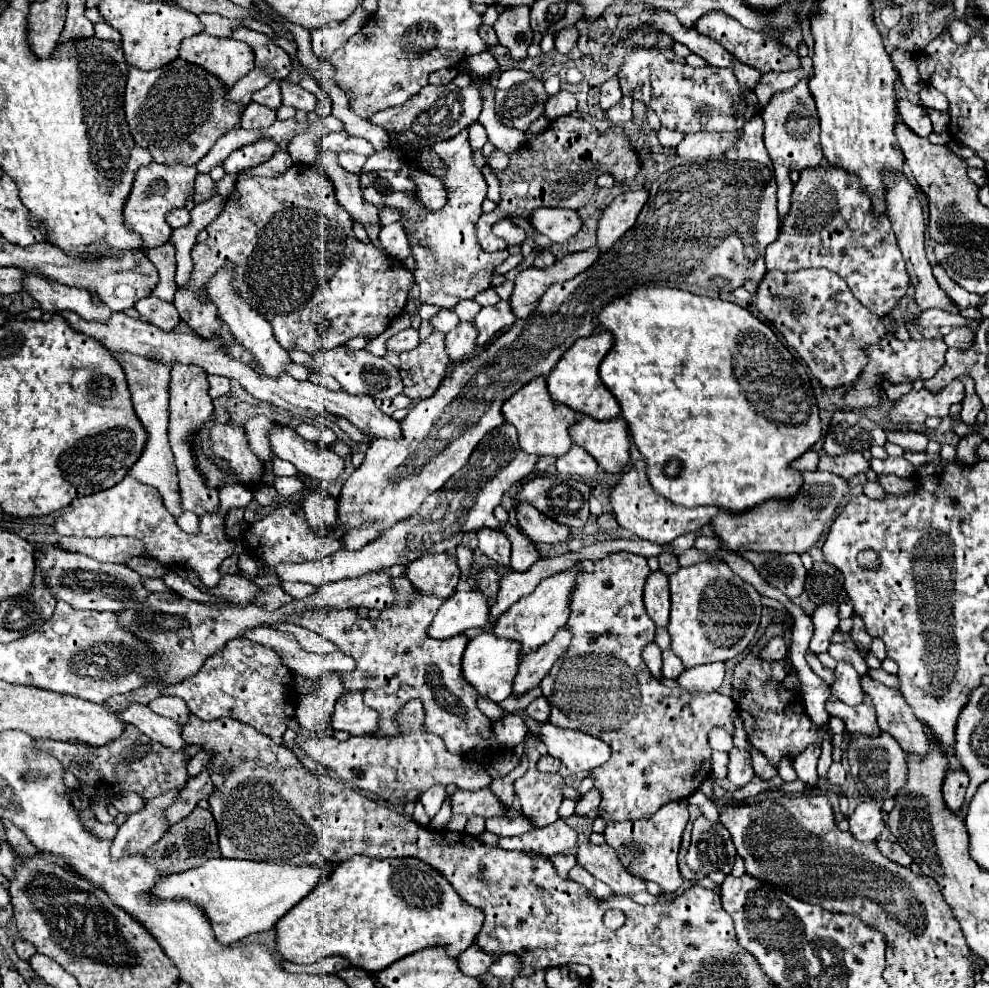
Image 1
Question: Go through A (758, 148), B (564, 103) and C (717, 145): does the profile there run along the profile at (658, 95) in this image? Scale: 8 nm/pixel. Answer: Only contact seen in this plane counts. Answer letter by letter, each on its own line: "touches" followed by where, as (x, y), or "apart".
A: touches (749, 120)
B: apart
C: touches (711, 131)

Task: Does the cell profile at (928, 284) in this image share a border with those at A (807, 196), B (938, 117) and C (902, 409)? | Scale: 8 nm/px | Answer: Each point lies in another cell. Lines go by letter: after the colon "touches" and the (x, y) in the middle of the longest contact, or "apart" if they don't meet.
A: touches (899, 247)
B: apart
C: apart

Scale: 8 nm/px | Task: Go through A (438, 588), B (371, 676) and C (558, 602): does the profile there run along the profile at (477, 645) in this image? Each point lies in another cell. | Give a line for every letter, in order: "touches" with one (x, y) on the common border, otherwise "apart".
A: apart
B: touches (460, 671)
C: touches (508, 639)

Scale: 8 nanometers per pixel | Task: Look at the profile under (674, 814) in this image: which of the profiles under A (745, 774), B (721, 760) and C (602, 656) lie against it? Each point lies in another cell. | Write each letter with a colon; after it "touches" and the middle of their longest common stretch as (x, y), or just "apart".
A: apart
B: apart
C: touches (647, 817)

